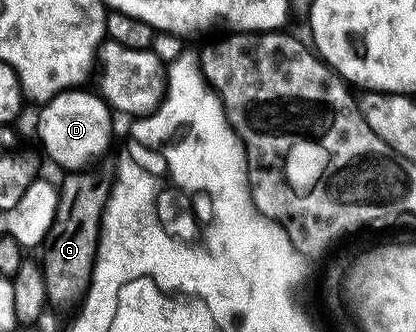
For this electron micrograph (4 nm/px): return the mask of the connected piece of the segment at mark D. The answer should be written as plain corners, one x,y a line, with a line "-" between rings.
81,87
67,88
58,92
52,99
41,105
42,113
38,116
38,140
46,151
46,156
54,164
59,164
67,173
80,172
94,166
98,159
105,154
114,136
114,120
112,109
97,91
82,92

